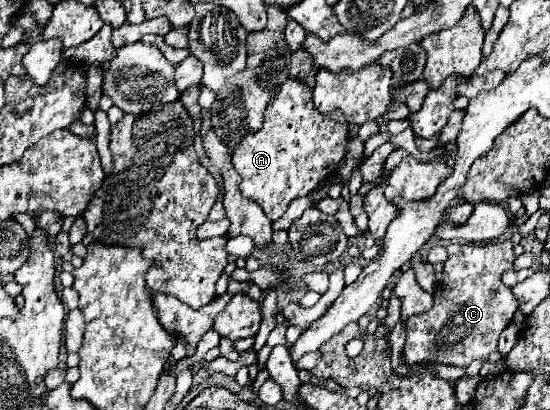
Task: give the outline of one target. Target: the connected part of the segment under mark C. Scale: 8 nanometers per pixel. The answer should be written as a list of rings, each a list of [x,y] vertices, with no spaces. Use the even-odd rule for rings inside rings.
[[[505,239],[503,243],[489,243],[489,245],[467,245],[467,243],[451,243],[447,245],[449,259],[443,265],[443,279],[439,281],[433,293],[433,309],[421,315],[413,315],[407,321],[407,341],[403,357],[409,365],[413,363],[443,363],[451,367],[467,367],[473,359],[483,359],[497,349],[497,339],[501,331],[509,325],[517,303],[515,295],[509,287],[501,283],[505,271],[513,267],[513,243]]]

